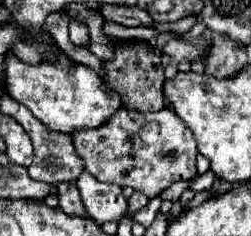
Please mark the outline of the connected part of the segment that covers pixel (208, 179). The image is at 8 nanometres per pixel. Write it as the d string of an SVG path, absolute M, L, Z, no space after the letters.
M208 170L205 174L192 181L189 188L198 193L203 190L210 189L215 180L216 175L214 172L212 170Z

